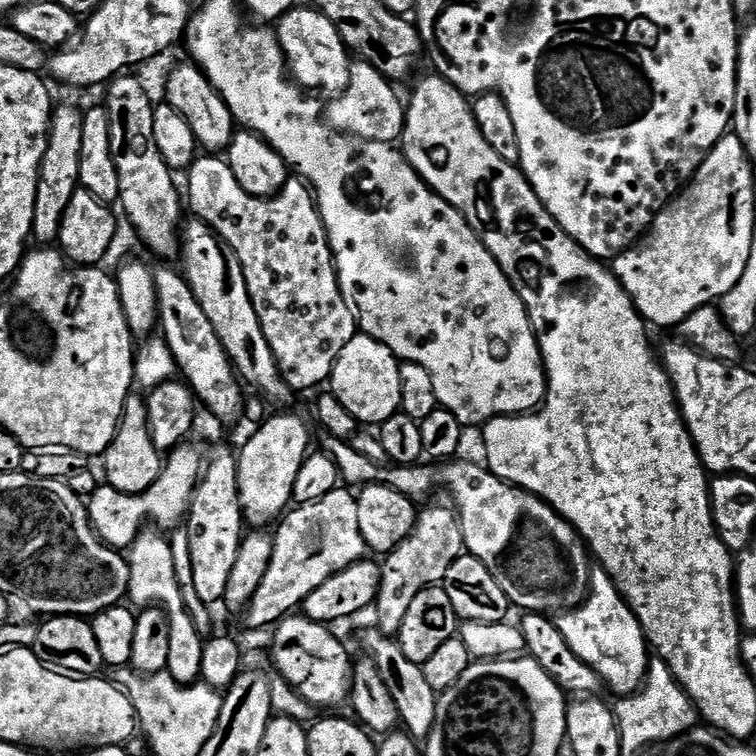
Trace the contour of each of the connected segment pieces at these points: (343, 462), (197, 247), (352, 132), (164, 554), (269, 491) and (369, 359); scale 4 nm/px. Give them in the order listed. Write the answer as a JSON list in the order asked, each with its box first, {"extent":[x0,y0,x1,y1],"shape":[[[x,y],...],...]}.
[{"extent":[323,435,590,614],"shape":[[[325,435],[323,439],[323,451],[336,463],[339,479],[345,485],[386,484],[413,502],[421,502],[420,500],[427,498],[428,492],[434,491],[441,484],[452,495],[453,502],[451,503],[454,505],[456,515],[460,517],[462,538],[467,555],[478,558],[478,562],[482,562],[482,566],[486,566],[486,570],[494,574],[498,586],[506,590],[509,605],[516,607],[517,604],[518,607],[524,608],[525,613],[559,614],[579,608],[583,604],[584,597],[588,594],[590,579],[590,564],[584,561],[586,558],[589,559],[589,549],[580,533],[572,527],[571,522],[555,512],[539,496],[525,492],[524,489],[514,484],[507,484],[502,478],[489,472],[483,463],[471,464],[468,460],[457,459],[455,462],[441,463],[439,467],[428,462],[385,466],[374,463],[363,454],[358,454],[348,440],[339,440],[336,436],[329,435]]]},{"extent":[182,218,294,406],"shape":[[[195,218],[189,220],[182,228],[182,261],[184,260],[182,275],[187,280],[190,290],[194,290],[194,298],[198,298],[198,306],[202,306],[202,310],[206,310],[206,318],[210,318],[210,322],[218,334],[218,342],[222,342],[226,354],[232,359],[236,375],[249,389],[251,389],[250,387],[257,388],[261,392],[259,395],[269,405],[271,405],[270,403],[284,404],[280,406],[291,405],[288,403],[294,396],[294,389],[285,382],[280,364],[270,350],[270,342],[266,342],[266,334],[262,334],[262,322],[258,322],[258,314],[254,314],[254,302],[250,302],[250,290],[246,290],[246,278],[242,274],[242,266],[238,262],[238,258],[228,249],[227,244],[217,236],[216,231],[210,225],[203,224],[201,220]]]},{"extent":[326,62,406,145],"shape":[[[363,62],[353,63],[350,70],[350,82],[344,92],[339,93],[328,104],[328,116],[326,123],[333,132],[343,134],[349,138],[355,138],[360,142],[378,142],[379,144],[395,145],[404,134],[404,118],[406,115],[406,104],[395,92],[393,81],[387,80],[377,68]]]},{"extent":[126,529,205,686],"shape":[[[145,529],[137,536],[129,549],[126,556],[129,566],[131,566],[128,598],[139,611],[159,607],[166,612],[170,626],[170,649],[167,654],[166,670],[176,682],[190,686],[201,677],[205,643],[203,637],[197,632],[191,614],[183,602],[181,588],[176,580],[173,550],[169,539],[161,536],[163,535],[155,529]]]},{"extent":[238,410,310,530],"shape":[[[284,410],[281,416],[269,415],[260,428],[238,452],[238,498],[249,529],[264,530],[267,524],[275,525],[289,511],[293,503],[294,482],[310,455],[308,448],[308,424],[300,416]]]},{"extent":[330,334,402,426],"shape":[[[357,334],[338,354],[336,364],[332,367],[330,390],[350,410],[357,422],[364,426],[379,426],[386,418],[400,411],[402,398],[401,361],[382,342],[374,338]]]}]

